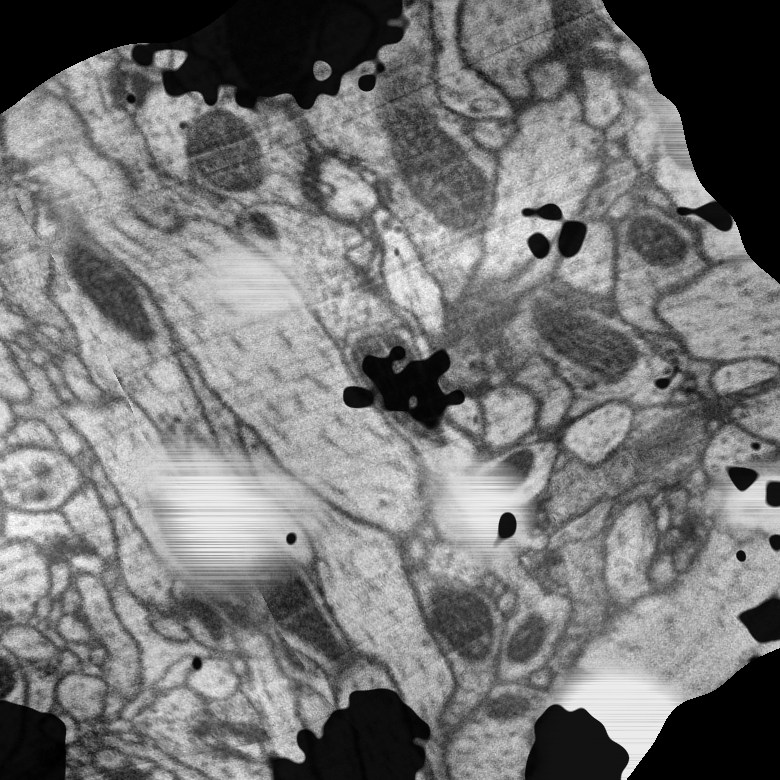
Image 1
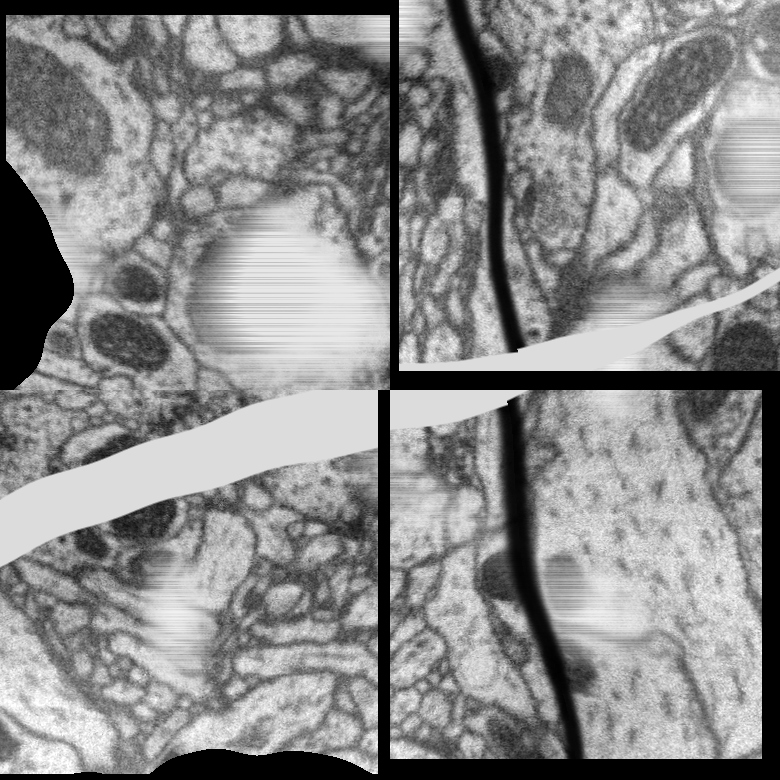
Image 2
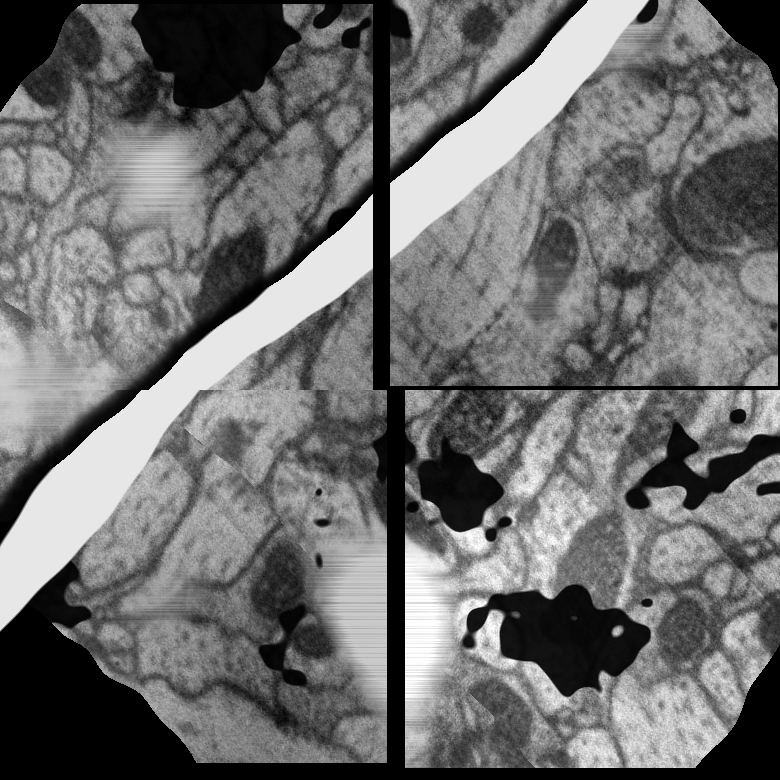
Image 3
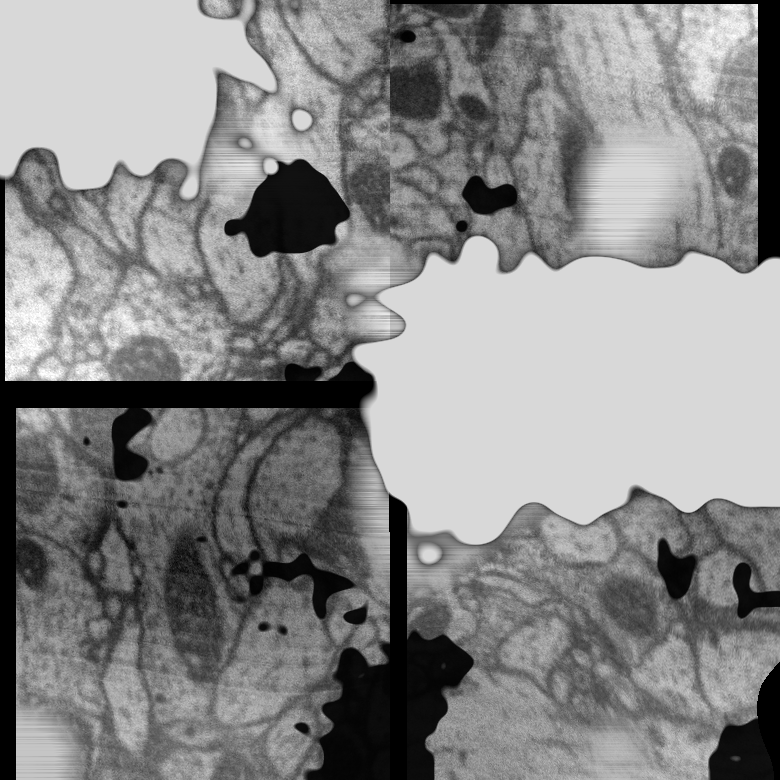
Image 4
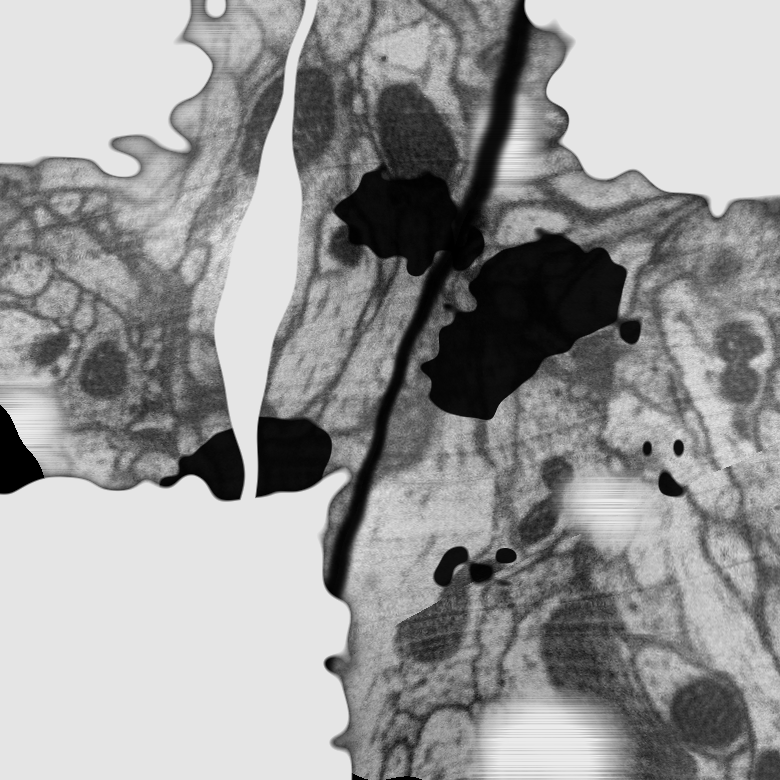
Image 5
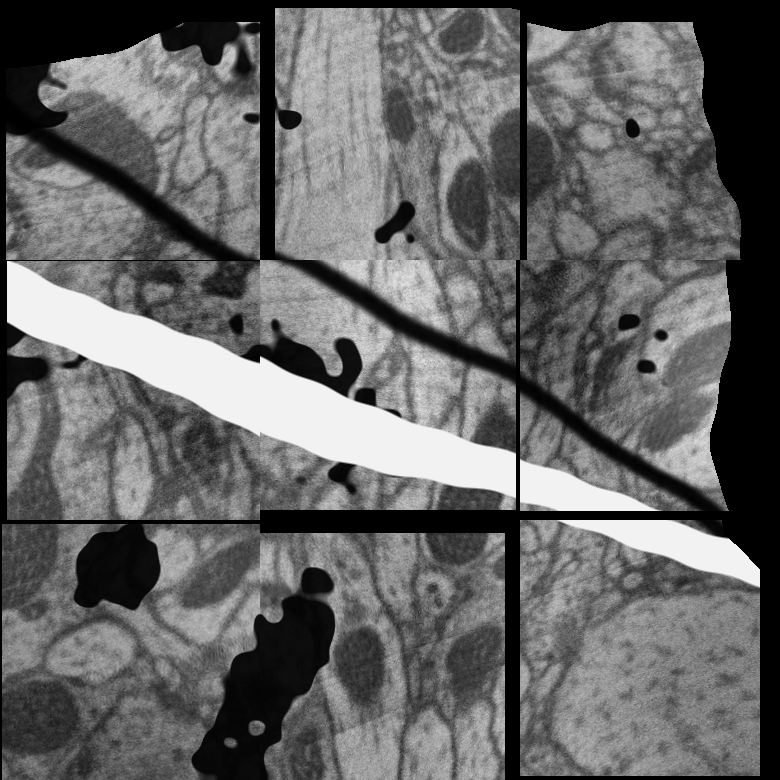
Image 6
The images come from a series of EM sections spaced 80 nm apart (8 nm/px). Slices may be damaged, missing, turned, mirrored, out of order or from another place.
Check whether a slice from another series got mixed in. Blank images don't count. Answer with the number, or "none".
2

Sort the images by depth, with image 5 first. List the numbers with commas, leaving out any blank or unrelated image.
5, 6, 3, 4, 1

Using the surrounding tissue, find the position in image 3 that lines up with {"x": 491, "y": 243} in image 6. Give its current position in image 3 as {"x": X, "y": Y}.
{"x": 349, "y": 72}

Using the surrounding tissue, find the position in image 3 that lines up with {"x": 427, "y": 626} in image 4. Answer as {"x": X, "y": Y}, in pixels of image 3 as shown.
{"x": 307, "y": 639}

